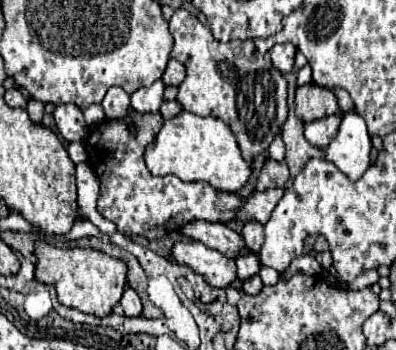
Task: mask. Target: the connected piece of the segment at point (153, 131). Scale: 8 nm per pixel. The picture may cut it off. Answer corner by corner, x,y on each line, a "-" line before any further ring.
131,109
127,119
105,119
97,127
91,127
83,145
87,151
87,163
99,177
99,201
97,211
117,225
123,235
141,235
147,239
161,239
167,231
179,231
183,223
191,221
259,221
267,223
277,201
283,197
283,189
253,191
247,199
237,193
227,193
211,187
207,181
183,183
175,175
155,177
147,171
143,163
145,147
155,139
159,127
165,123
163,115
157,113
137,113

